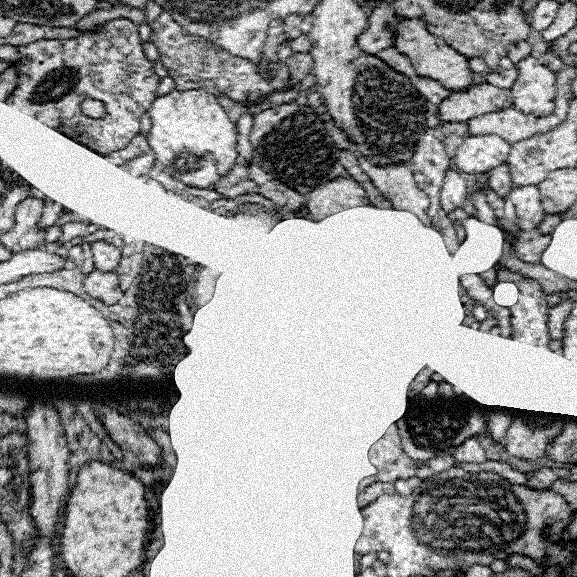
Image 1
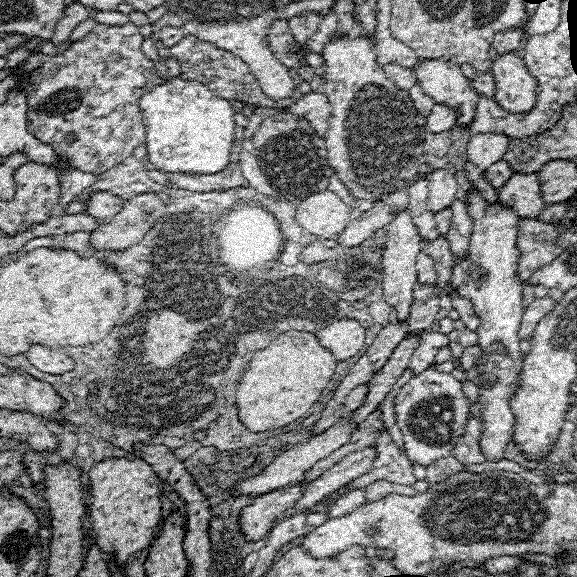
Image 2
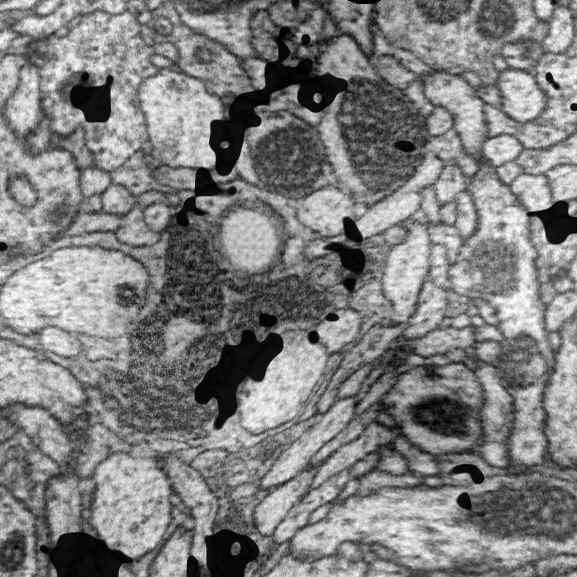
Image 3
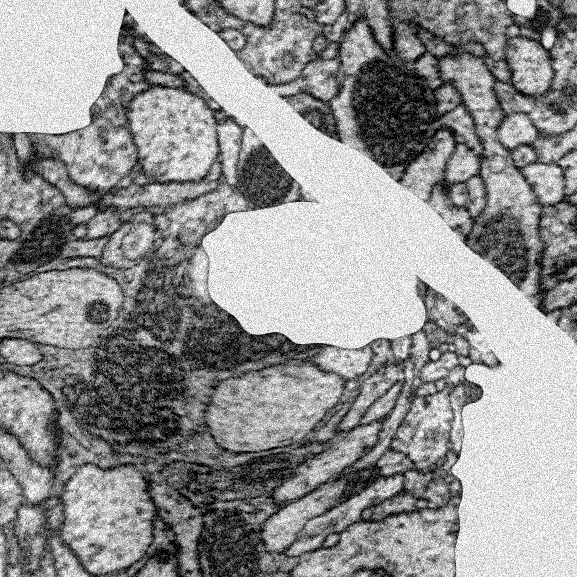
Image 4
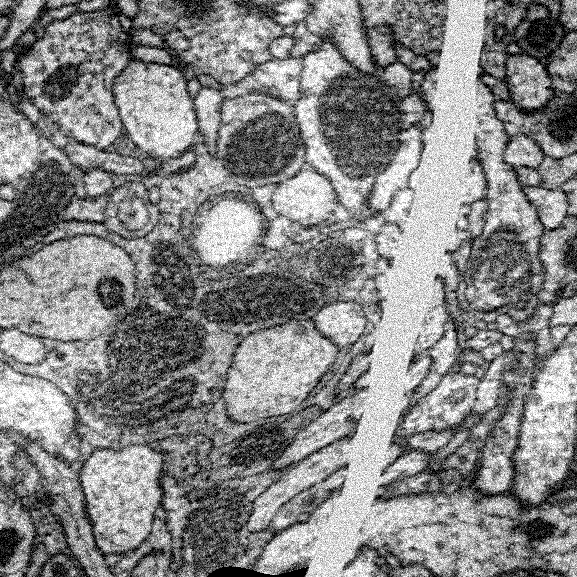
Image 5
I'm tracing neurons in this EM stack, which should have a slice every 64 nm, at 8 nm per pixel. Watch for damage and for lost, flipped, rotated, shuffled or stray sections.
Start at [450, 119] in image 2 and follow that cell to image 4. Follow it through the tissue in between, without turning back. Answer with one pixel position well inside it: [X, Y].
[448, 98]

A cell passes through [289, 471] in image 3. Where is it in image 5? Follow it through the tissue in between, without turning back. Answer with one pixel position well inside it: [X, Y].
[339, 420]

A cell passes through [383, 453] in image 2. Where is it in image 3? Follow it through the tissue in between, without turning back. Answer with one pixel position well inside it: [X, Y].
[393, 464]

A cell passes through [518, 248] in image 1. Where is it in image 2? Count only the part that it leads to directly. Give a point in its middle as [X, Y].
[540, 246]

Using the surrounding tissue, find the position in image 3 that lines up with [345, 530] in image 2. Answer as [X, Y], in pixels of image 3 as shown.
[334, 527]

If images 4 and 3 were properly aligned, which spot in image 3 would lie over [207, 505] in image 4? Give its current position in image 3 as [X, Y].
[221, 489]

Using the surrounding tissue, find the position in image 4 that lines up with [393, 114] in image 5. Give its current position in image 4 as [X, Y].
[425, 104]

